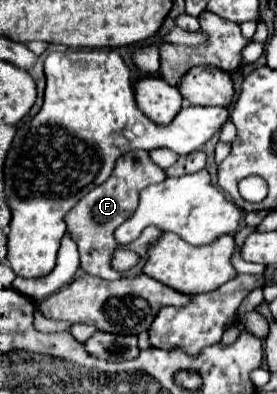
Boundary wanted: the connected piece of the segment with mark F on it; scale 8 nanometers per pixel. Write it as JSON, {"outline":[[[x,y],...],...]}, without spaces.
{"outline":[[[130,150],[130,154],[122,154],[122,158],[118,158],[116,162],[116,168],[112,172],[112,176],[96,186],[94,190],[90,190],[68,214],[66,214],[66,226],[68,226],[68,232],[72,234],[72,238],[76,240],[78,244],[78,252],[80,252],[80,268],[92,276],[98,276],[98,278],[104,278],[104,280],[118,280],[118,278],[124,277],[135,277],[138,274],[142,274],[142,268],[148,260],[148,248],[164,234],[160,228],[156,226],[148,226],[134,242],[128,244],[130,250],[138,252],[140,254],[140,264],[132,270],[120,274],[120,272],[114,272],[112,266],[110,266],[110,256],[116,248],[120,248],[120,244],[116,242],[114,238],[114,230],[126,222],[128,218],[132,218],[136,206],[138,206],[138,196],[140,192],[150,186],[150,184],[158,184],[166,178],[166,172],[156,166],[148,152],[146,150]]]}

